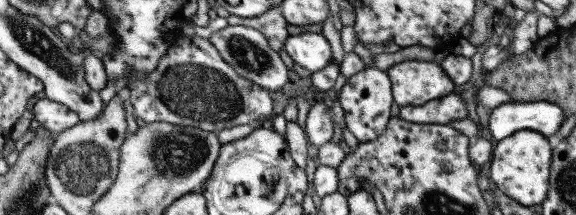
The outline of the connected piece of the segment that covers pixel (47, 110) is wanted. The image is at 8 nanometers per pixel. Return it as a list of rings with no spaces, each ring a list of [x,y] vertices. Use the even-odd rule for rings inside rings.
[[[48,98],[37,100],[31,112],[34,116],[33,120],[54,134],[66,130],[77,121],[76,114],[72,114],[64,104],[54,102]]]

